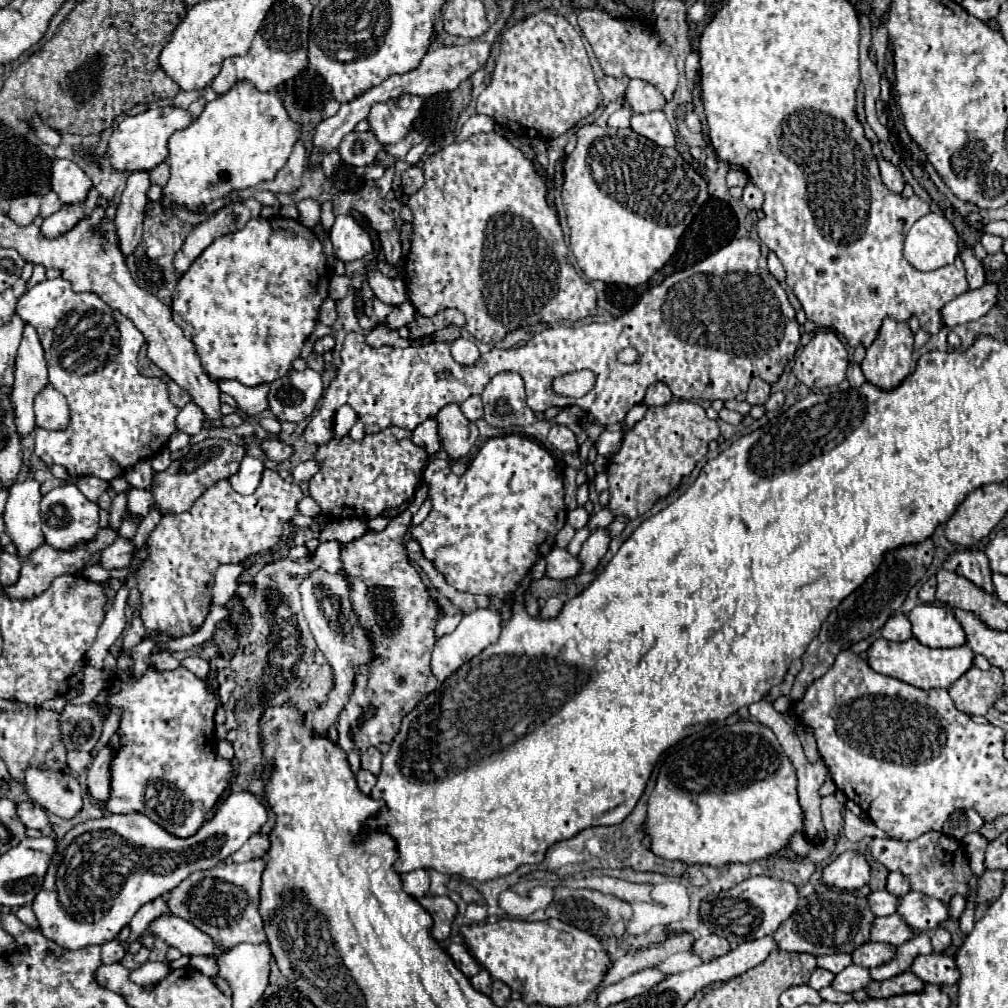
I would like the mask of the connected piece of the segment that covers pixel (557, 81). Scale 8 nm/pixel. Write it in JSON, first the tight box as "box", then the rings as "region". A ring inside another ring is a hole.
{"box":[477,10,601,140],"region":[[[541,10],[515,22],[501,34],[501,54],[495,64],[493,80],[477,98],[477,114],[491,116],[505,130],[523,138],[551,140],[565,134],[579,120],[587,118],[601,106],[601,90],[591,72],[591,64],[581,40],[581,34],[559,14]]]}

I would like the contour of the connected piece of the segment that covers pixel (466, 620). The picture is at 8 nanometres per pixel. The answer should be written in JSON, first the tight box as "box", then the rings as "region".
{"box":[431,608,501,682],"region":[[[483,608],[483,610],[475,610],[467,616],[463,616],[461,624],[455,628],[455,632],[439,638],[435,642],[435,650],[433,650],[433,660],[431,660],[431,672],[433,676],[443,682],[447,680],[453,672],[457,672],[465,662],[469,662],[471,658],[475,658],[479,652],[483,652],[489,644],[493,644],[499,638],[501,632],[501,618],[497,612]]]}

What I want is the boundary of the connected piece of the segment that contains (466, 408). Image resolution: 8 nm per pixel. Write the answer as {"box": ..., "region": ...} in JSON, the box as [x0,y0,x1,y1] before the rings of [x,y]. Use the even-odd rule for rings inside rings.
{"box":[461,396,483,420],"region":[[[471,396],[467,398],[463,404],[461,404],[461,410],[463,414],[469,418],[469,420],[479,420],[483,418],[483,404],[481,404],[481,396]]]}

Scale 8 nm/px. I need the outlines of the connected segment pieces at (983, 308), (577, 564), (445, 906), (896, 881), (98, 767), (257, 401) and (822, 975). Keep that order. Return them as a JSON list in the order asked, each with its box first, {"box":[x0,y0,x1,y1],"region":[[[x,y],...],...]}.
[{"box":[941,284,997,328],"region":[[[985,284],[979,290],[969,290],[963,296],[957,296],[949,304],[941,308],[941,322],[947,328],[953,328],[957,324],[967,324],[971,320],[979,320],[985,316],[991,306],[997,302],[997,286]]]},{"box":[547,548,583,580],"region":[[[553,548],[547,556],[547,576],[555,580],[569,580],[583,572],[583,562],[577,556],[571,556],[567,550]]]},{"box":[419,896,457,940],"region":[[[423,896],[419,904],[431,914],[433,918],[433,928],[431,936],[435,940],[447,940],[451,932],[451,922],[457,914],[457,906],[449,896]]]},{"box":[887,872,911,896],"region":[[[891,872],[887,878],[887,890],[895,896],[905,896],[911,890],[911,884],[901,872]]]},{"box":[87,730,123,802],"region":[[[119,730],[109,738],[109,742],[97,752],[97,756],[93,758],[91,766],[89,766],[89,776],[87,776],[87,788],[89,794],[95,800],[107,802],[111,796],[111,762],[115,758],[115,754],[119,752],[119,748],[123,746]]]},{"box":[217,380,269,416],"region":[[[217,380],[217,386],[221,392],[233,396],[239,408],[245,410],[249,416],[257,416],[259,412],[267,410],[267,392],[269,392],[267,384],[249,388],[237,380]]]},{"box":[809,968,835,990],"region":[[[817,968],[817,970],[811,974],[811,978],[809,978],[809,986],[815,988],[815,990],[821,990],[821,988],[825,988],[825,986],[831,986],[833,980],[835,980],[835,974],[833,974],[833,972],[827,972],[827,970],[823,970],[823,968]]]}]

